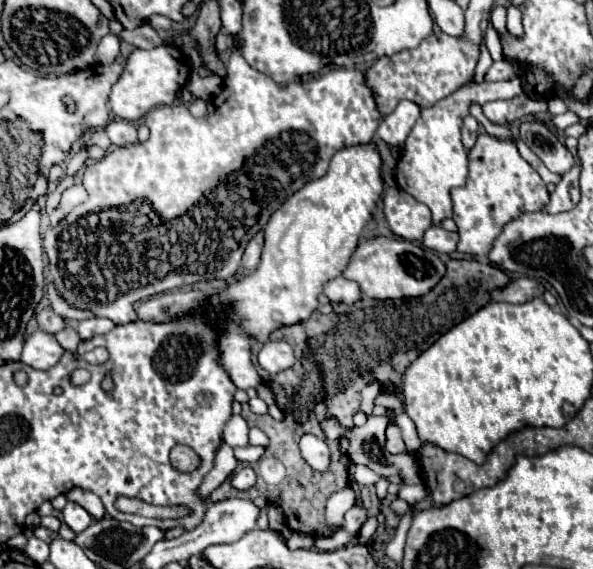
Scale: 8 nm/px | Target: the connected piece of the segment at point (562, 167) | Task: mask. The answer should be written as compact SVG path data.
M524 121L518 129L520 139L544 161L550 171L564 175L574 165L572 153L542 121Z

